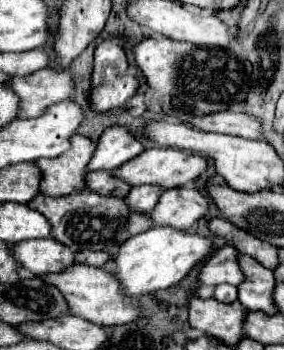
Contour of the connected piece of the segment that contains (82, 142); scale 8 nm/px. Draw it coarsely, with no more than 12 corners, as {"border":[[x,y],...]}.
{"border":[[70,137],[62,157],[36,159],[40,193],[60,197],[82,191],[96,147]]}

